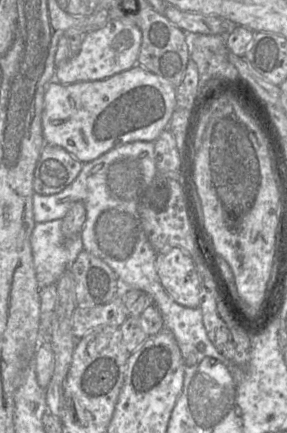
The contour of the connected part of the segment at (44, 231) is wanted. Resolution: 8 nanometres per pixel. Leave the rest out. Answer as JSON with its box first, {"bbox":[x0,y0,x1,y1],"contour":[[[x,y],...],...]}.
{"bbox":[31,219,83,290],"contour":[[[61,219],[39,222],[35,224],[31,234],[33,261],[40,290],[57,284],[62,274],[83,251],[81,233],[67,239],[61,226]]]}

